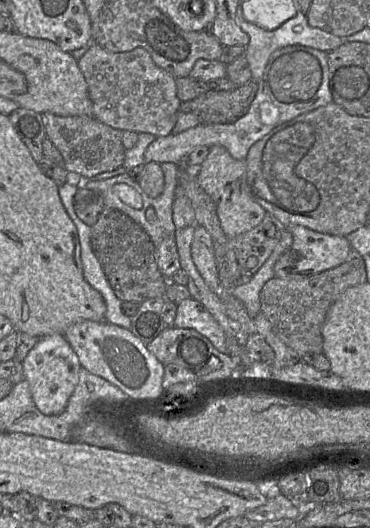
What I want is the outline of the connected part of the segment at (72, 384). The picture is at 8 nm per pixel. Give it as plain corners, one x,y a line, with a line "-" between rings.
62,334
40,337
22,361
24,379
27,380
32,399
45,415
61,414
79,381
81,368
78,356

